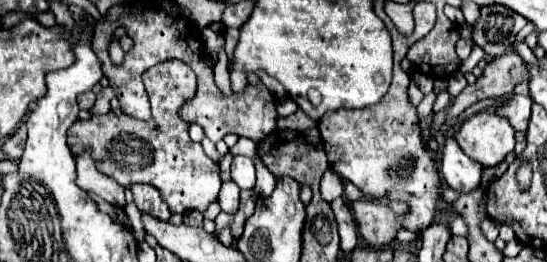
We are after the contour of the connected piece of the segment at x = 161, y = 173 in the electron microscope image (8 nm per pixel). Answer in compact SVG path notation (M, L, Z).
M178 59L161 62L142 75L151 104L151 119L138 121L126 115L92 115L88 121L76 121L70 131L72 155L82 155L90 149L96 169L116 179L122 187L134 183L150 183L160 189L172 213L200 211L216 201L222 181L218 179L218 163L214 163L202 149L188 137L188 123L180 117L180 107L196 93L194 71Z

